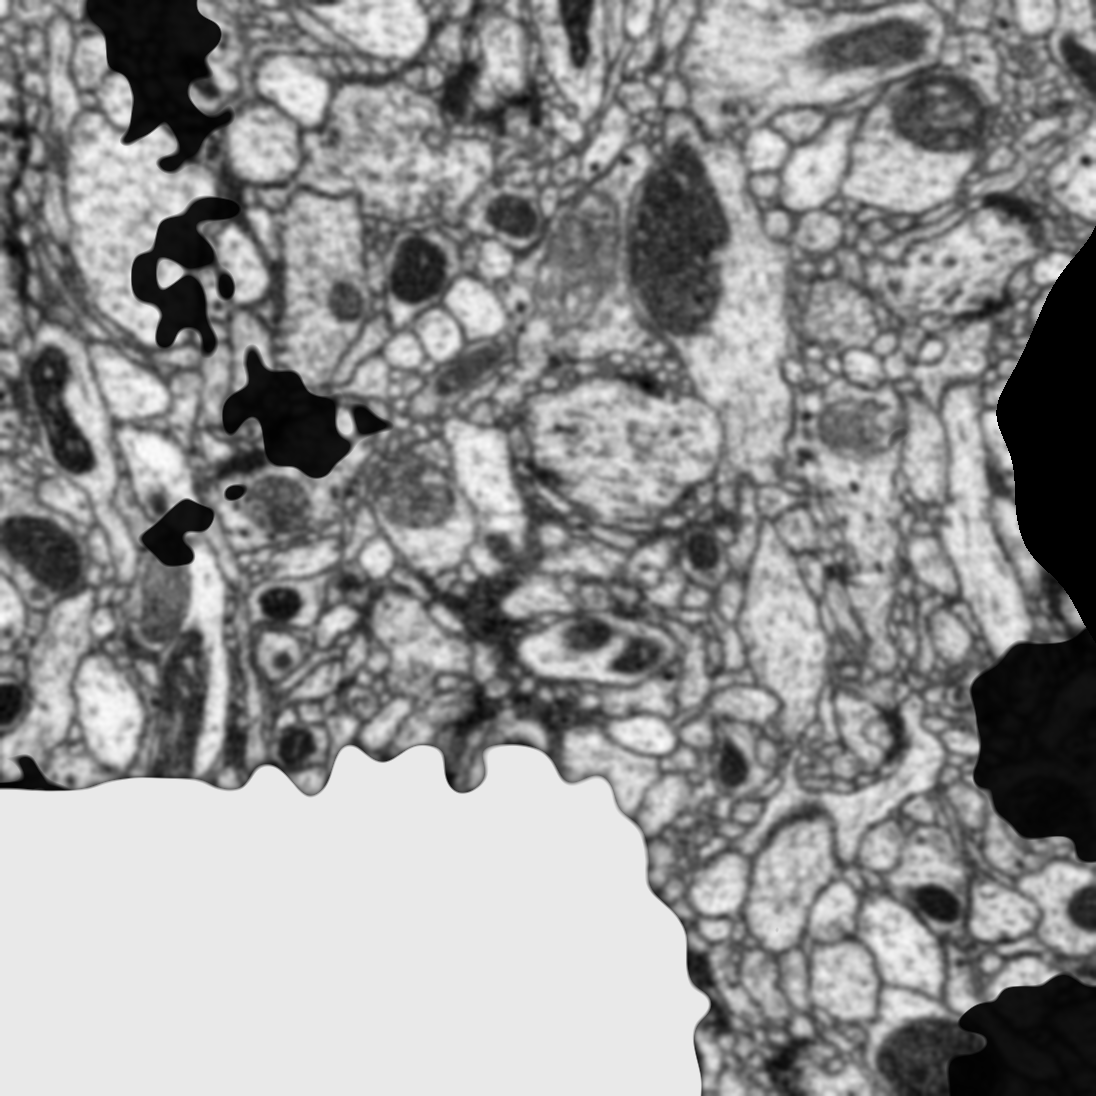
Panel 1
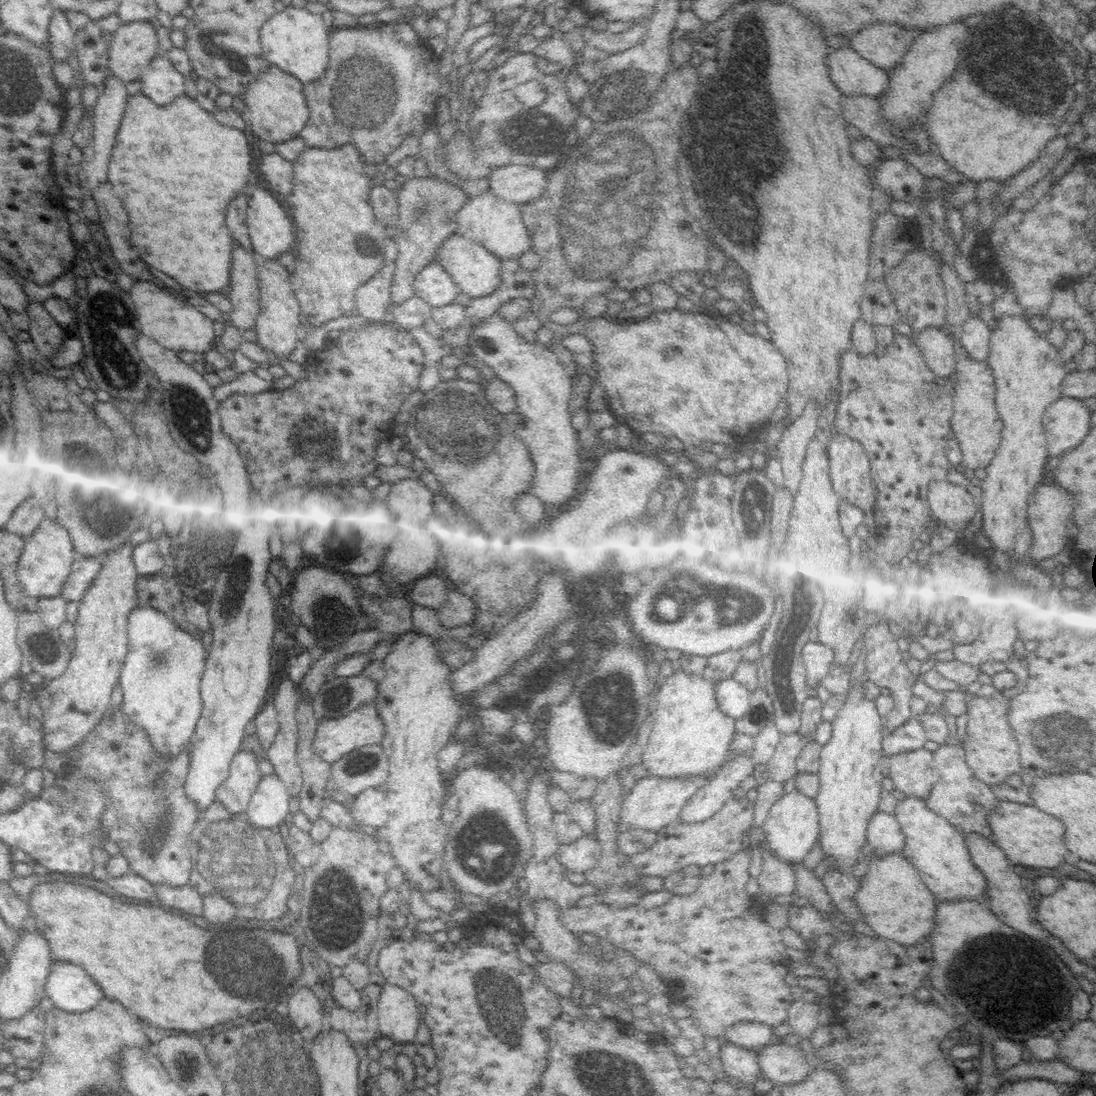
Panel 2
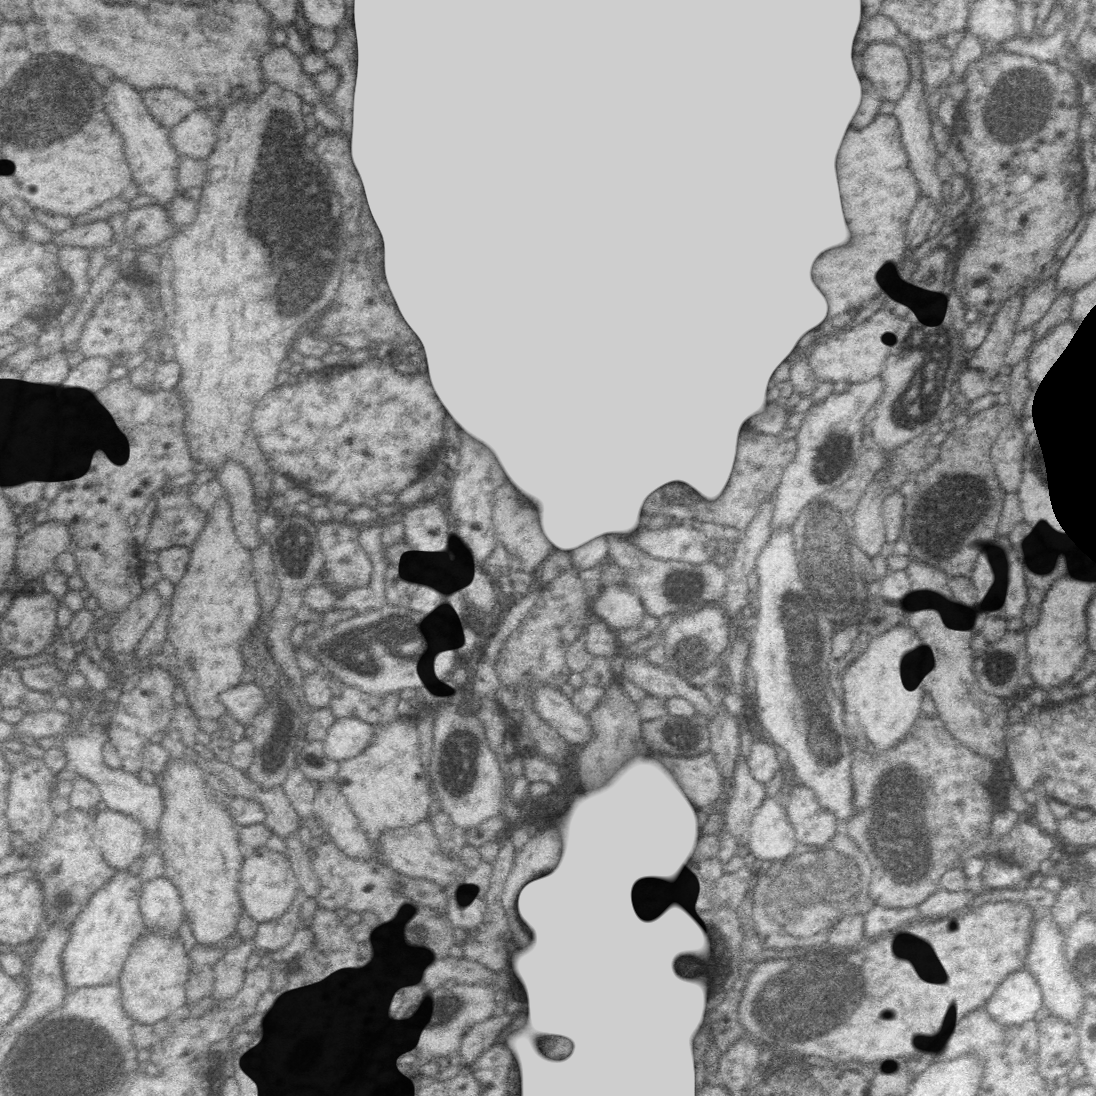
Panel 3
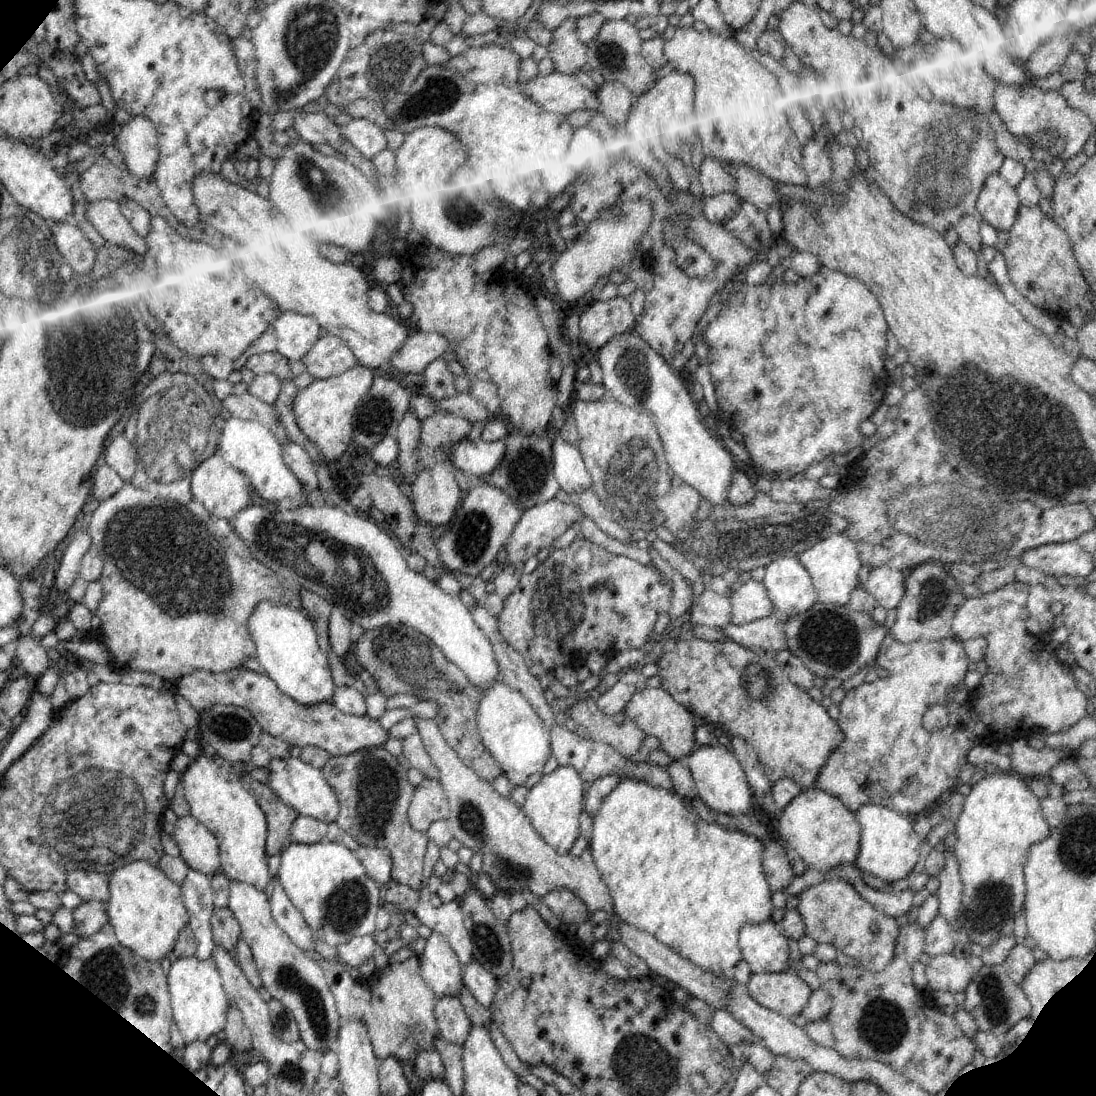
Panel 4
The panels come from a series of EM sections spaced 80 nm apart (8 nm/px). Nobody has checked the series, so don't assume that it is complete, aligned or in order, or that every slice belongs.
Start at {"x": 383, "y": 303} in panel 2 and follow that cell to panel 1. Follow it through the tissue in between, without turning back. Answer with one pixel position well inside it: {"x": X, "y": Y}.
{"x": 374, "y": 335}

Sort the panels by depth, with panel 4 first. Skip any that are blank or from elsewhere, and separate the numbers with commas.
4, 1, 3, 2

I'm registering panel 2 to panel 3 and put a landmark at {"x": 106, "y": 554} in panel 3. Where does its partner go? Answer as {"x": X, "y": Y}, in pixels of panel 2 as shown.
{"x": 901, "y": 516}

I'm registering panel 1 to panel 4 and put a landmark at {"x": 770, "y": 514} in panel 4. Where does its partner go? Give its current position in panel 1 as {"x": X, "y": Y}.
{"x": 481, "y": 389}

